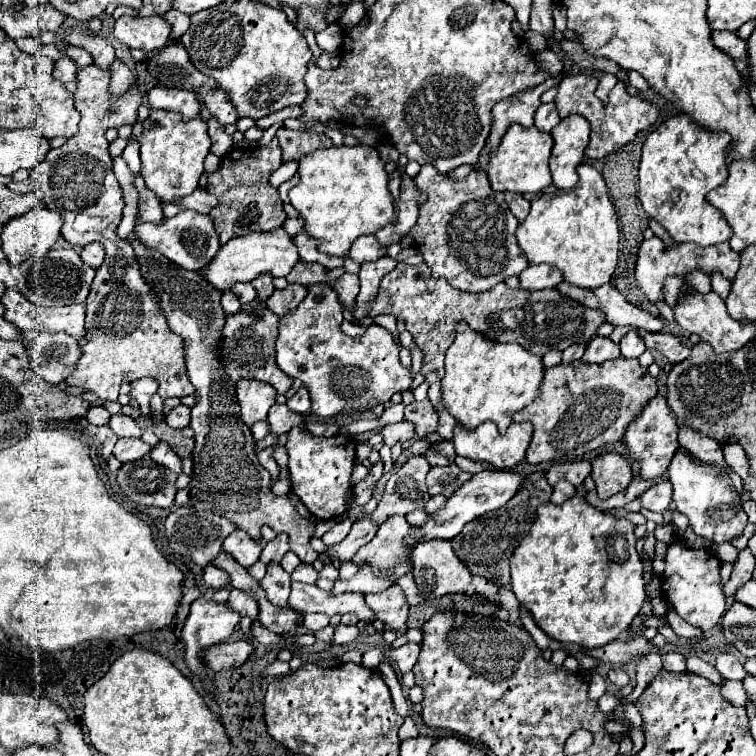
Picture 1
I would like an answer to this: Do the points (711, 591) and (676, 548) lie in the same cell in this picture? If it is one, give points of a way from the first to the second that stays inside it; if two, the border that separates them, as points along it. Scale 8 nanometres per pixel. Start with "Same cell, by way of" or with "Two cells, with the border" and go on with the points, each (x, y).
Same cell, by way of (680, 563)

